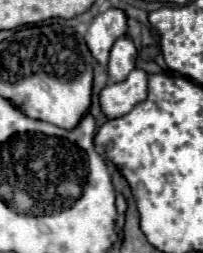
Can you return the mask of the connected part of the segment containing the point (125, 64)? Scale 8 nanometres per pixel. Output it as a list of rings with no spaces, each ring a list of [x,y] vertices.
[[[129,34],[121,36],[111,48],[111,56],[109,56],[109,64],[107,64],[109,78],[113,82],[125,80],[127,74],[135,68],[135,58],[137,58],[137,48],[135,48],[131,36]]]

